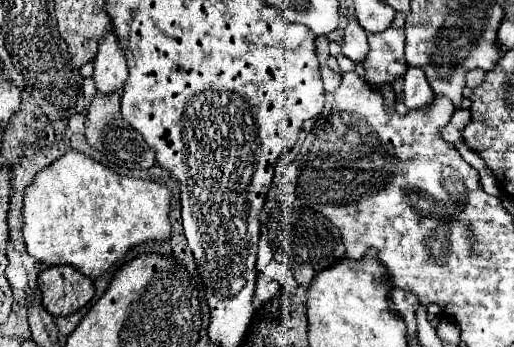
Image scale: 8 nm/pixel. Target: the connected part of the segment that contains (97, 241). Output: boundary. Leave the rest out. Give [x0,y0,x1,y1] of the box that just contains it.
[23,151,171,317]

